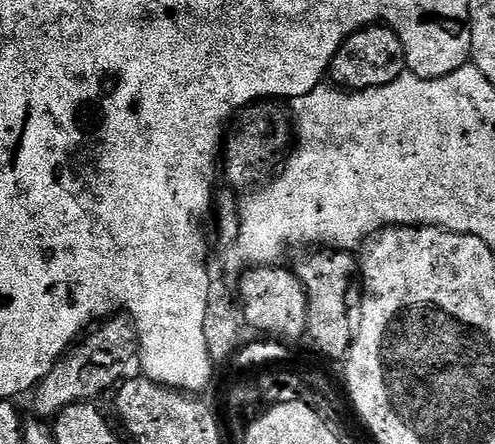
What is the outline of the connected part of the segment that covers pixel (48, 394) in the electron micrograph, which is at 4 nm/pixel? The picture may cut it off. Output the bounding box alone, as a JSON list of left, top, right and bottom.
[32,322,136,418]

